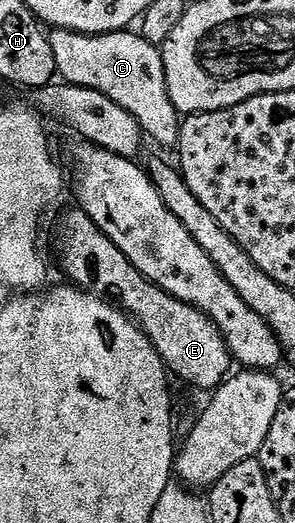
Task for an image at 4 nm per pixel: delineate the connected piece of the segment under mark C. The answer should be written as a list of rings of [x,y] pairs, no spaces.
[[[51,29],[49,40],[56,74],[66,84],[99,91],[137,119],[150,140],[152,137],[159,145],[178,146],[181,114],[169,99],[160,46],[146,41],[138,31],[89,34]]]

